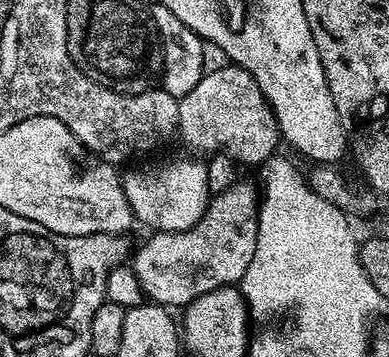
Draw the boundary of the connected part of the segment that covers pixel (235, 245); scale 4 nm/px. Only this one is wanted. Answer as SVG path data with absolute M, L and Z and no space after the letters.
M238 180L223 194L214 195L208 201L201 220L197 220L193 228L155 232L150 235L152 238L148 242L143 242L140 246L138 243L129 265L135 271L144 295L157 306L186 308L205 292L242 283L245 270L253 262L253 254L257 247L259 205L260 191L256 183Z

